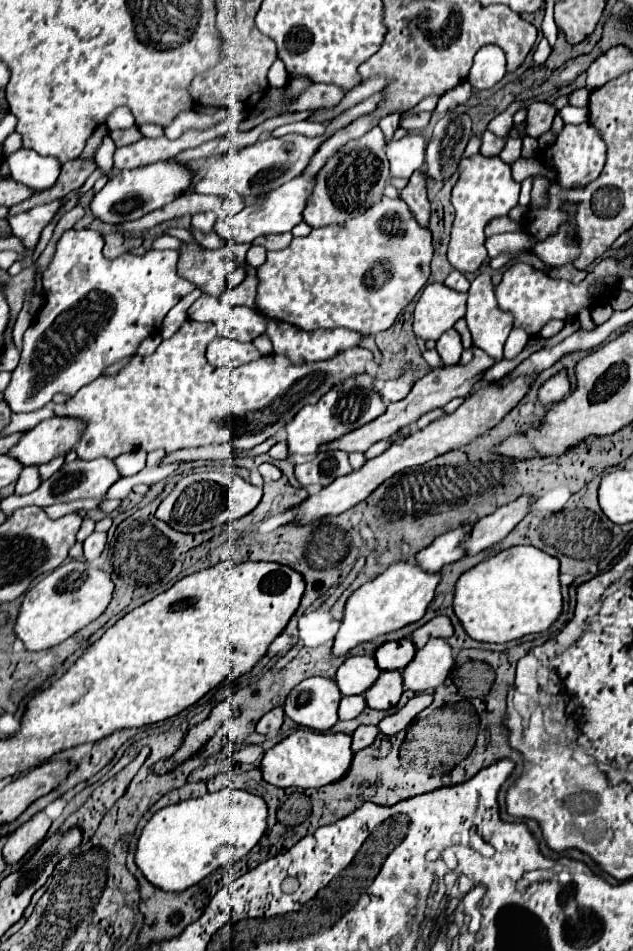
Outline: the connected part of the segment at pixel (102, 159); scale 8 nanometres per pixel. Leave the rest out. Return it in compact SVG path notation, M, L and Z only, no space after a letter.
M107 130L107 134L103 136L103 142L101 142L101 146L97 148L97 154L95 154L99 168L103 168L105 172L113 166L113 152L115 152L115 144L111 140L111 130Z

